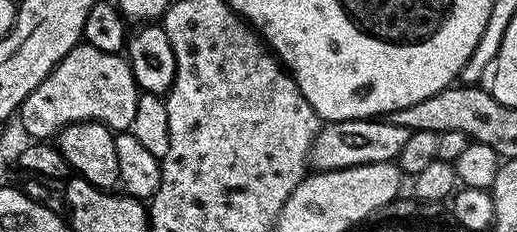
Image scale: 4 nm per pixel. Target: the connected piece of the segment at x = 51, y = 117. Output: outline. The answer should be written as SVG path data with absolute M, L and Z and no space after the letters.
M79 42L69 54L24 98L22 107L18 109L16 116L22 120L24 129L35 141L46 142L57 137L64 128L76 124L102 124L111 132L117 134L130 131L132 118L136 118L136 102L140 95L137 82L130 69L130 61L125 55L117 52L105 52L96 50L96 46L85 42Z

